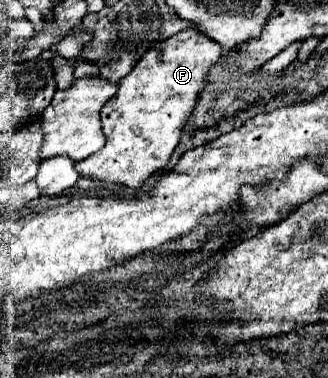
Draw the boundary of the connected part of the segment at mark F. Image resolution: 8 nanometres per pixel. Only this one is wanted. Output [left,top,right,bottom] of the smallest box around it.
[76,26,222,188]

